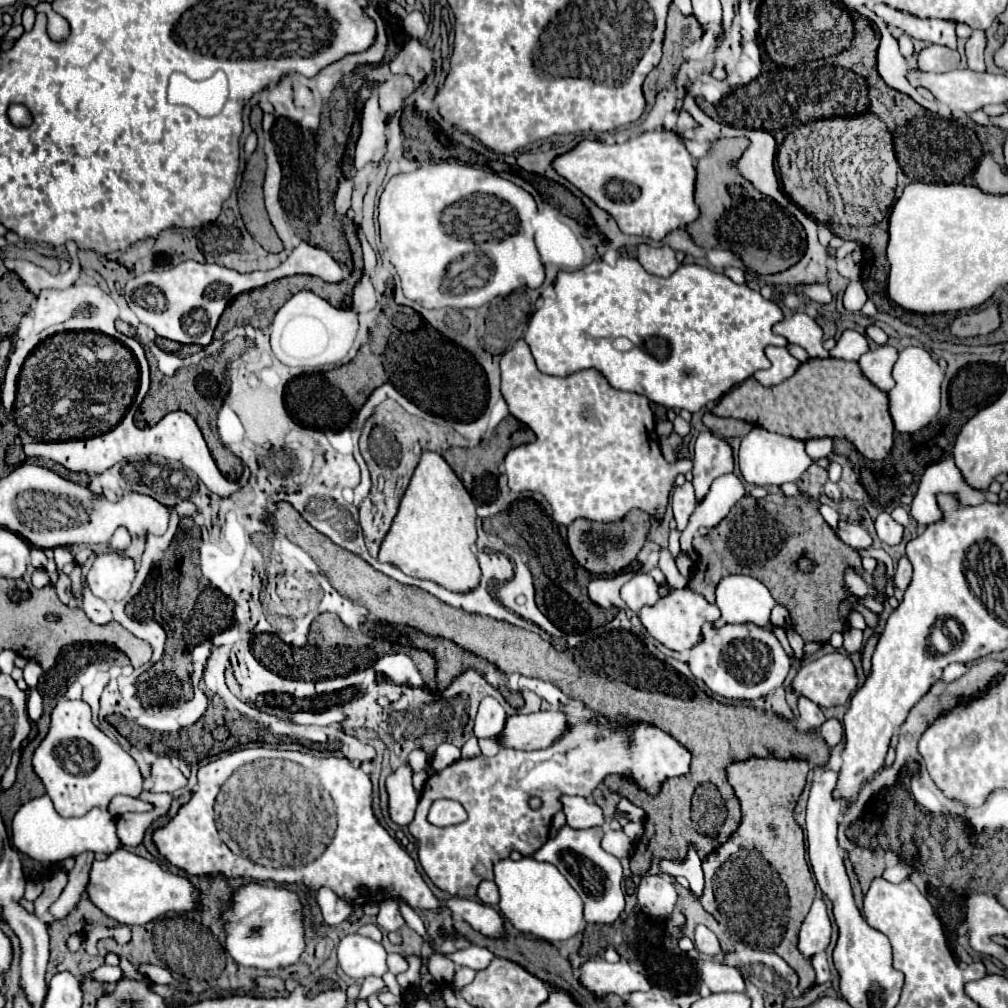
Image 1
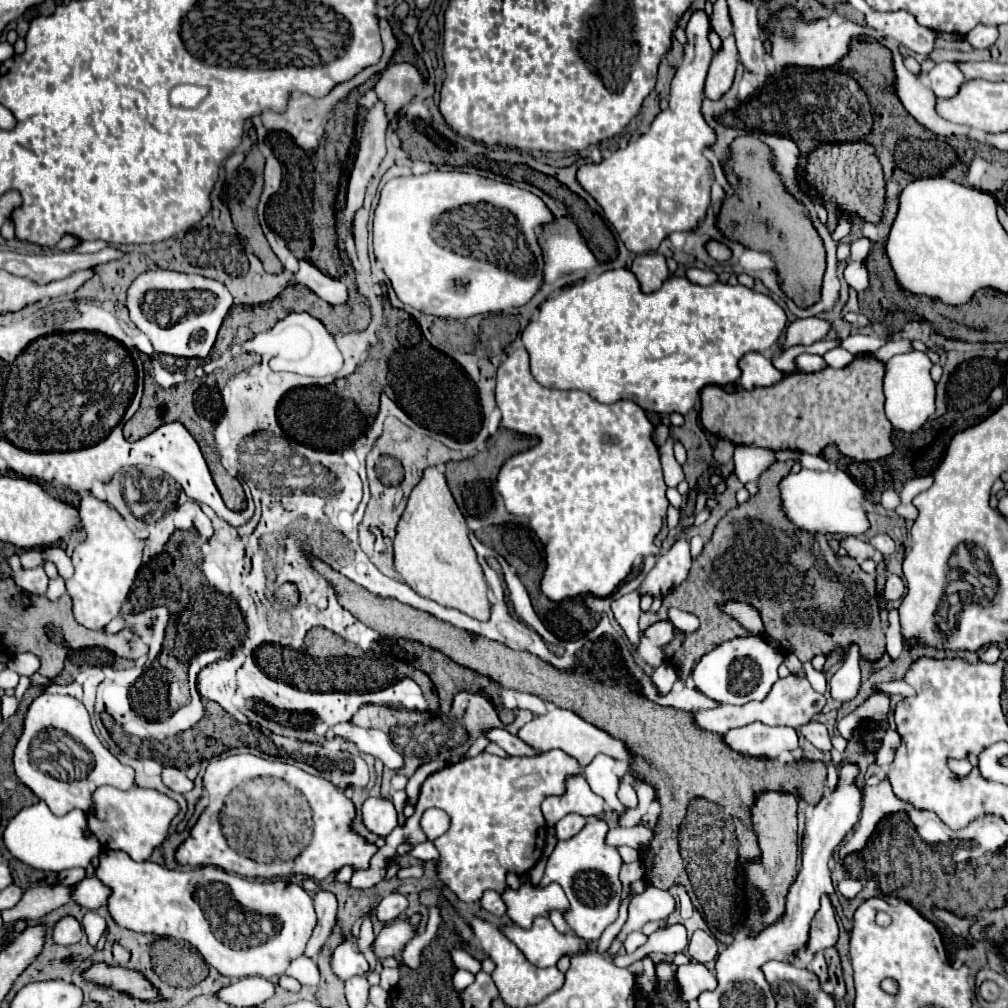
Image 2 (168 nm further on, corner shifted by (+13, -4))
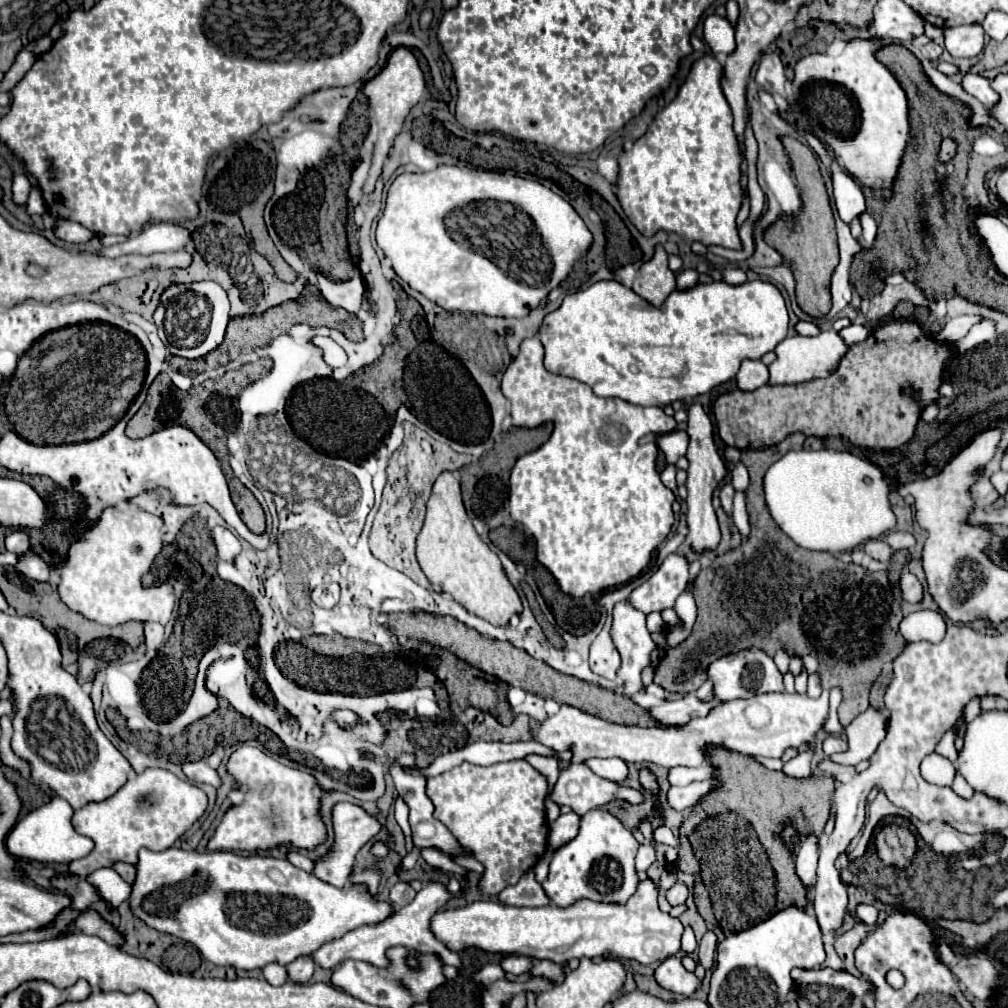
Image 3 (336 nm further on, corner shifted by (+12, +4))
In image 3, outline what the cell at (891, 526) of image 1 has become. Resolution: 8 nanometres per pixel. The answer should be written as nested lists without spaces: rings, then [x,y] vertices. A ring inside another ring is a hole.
[[[891,531],[891,533],[885,537],[885,541],[887,541],[895,551],[899,551],[899,549],[909,549],[909,547],[915,545],[915,537],[913,537],[911,533],[901,533],[901,531]]]

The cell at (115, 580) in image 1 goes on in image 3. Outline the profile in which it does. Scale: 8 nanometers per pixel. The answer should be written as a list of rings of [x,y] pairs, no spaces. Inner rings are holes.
[[[119,505],[117,509],[107,507],[97,523],[83,531],[71,545],[69,557],[61,567],[61,581],[57,585],[59,597],[71,611],[101,625],[121,625],[127,621],[157,621],[167,625],[175,605],[173,579],[167,579],[157,587],[145,587],[141,583],[161,549],[161,517],[133,505]]]

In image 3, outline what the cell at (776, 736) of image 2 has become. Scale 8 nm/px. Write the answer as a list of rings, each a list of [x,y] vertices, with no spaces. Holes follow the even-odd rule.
[[[823,691],[819,699],[807,695],[789,693],[761,693],[751,699],[735,699],[719,703],[707,717],[691,719],[685,725],[671,727],[629,727],[603,721],[575,707],[561,705],[559,713],[547,717],[537,733],[535,741],[555,749],[573,751],[573,761],[585,761],[589,757],[619,757],[627,763],[655,763],[667,769],[685,765],[699,767],[709,761],[707,749],[729,749],[751,757],[781,757],[785,749],[799,747],[811,741],[815,733],[825,725],[829,717],[829,693]]]

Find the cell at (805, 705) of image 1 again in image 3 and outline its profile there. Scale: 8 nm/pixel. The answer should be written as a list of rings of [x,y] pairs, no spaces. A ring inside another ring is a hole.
[[[827,735],[827,737],[825,737],[825,741],[823,741],[823,751],[825,751],[825,755],[843,753],[843,751],[847,751],[847,741],[843,741],[841,737]]]

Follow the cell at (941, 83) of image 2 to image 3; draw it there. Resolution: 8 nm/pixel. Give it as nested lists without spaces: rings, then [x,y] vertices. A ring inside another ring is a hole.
[[[965,73],[963,75],[963,87],[967,93],[975,95],[983,105],[991,105],[995,107],[999,103],[999,95],[991,89],[991,81],[981,77],[981,75],[975,75],[975,73]]]

